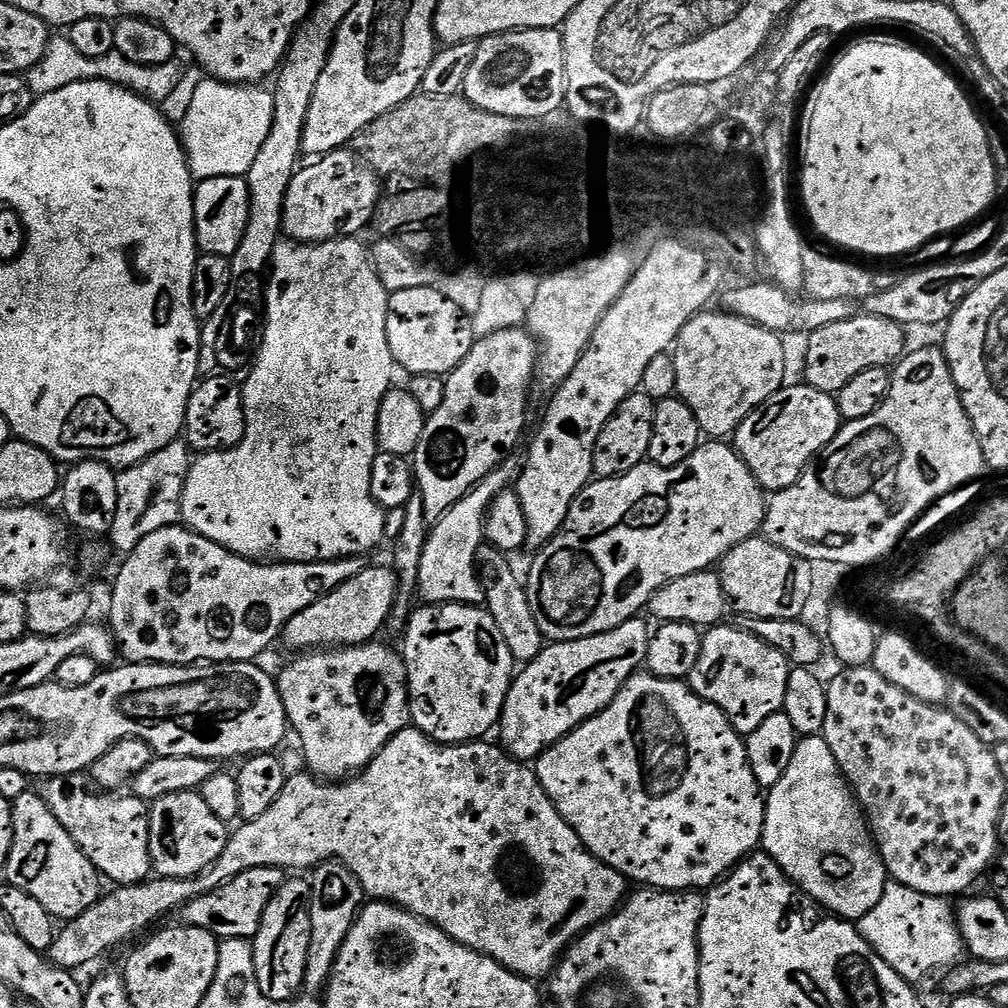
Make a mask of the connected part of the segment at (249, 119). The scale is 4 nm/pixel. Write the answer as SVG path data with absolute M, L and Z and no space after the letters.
M206 78L198 84L194 97L191 98L190 108L186 112L186 118L181 120L178 126L193 179L202 181L206 178L247 175L262 144L269 137L270 127L273 125L273 98L274 94L261 85L230 84L211 78Z

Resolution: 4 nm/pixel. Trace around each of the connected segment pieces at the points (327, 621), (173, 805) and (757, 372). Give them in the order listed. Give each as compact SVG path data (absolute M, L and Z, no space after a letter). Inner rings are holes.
M366 566L362 570L362 574L350 578L350 582L338 586L329 596L318 598L318 602L314 602L314 606L306 606L306 610L294 614L294 618L290 618L290 622L284 627L282 644L288 648L300 648L296 650L320 650L325 646L351 646L375 641L379 637L376 635L382 630L385 631L399 590L400 584L391 567Z
M199 791L166 794L166 798L151 805L150 811L150 852L157 877L197 876L220 857L228 844L229 825L220 820L210 806L206 806Z
M705 310L699 312L678 334L674 351L674 371L678 374L676 396L694 410L694 418L698 418L700 431L708 438L728 438L740 427L758 406L785 387L784 371L788 368L788 360L784 357L784 344L777 333L766 330L754 322L741 316L734 316L723 310Z

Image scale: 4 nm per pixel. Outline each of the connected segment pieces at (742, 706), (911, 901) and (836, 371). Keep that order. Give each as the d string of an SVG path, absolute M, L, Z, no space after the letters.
M712 626L703 633L698 662L694 662L694 670L686 683L698 698L718 706L734 730L746 738L770 714L783 709L790 663L778 649L754 633L745 632L739 626L724 627Z
M889 879L888 885L882 890L882 898L878 898L878 906L870 910L858 922L862 938L876 951L884 961L904 980L917 982L924 980L931 972L943 973L945 970L961 963L966 947L956 925L956 914L951 904L943 896L922 894L918 890L910 890L910 886L902 886L897 880Z
M867 314L851 316L846 322L834 322L807 333L808 349L804 352L803 379L812 388L833 394L840 392L850 378L858 378L862 370L888 368L905 355L904 328L890 322L890 318L878 318Z

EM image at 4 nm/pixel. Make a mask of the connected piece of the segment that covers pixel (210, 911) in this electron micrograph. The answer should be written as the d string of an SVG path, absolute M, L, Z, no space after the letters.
M255 868L246 870L246 874L238 874L238 878L230 878L218 890L210 890L198 898L194 898L186 906L182 906L178 913L181 925L206 930L214 934L216 939L251 941L260 929L262 914L266 914L266 906L270 898L279 890L286 879L285 869Z

